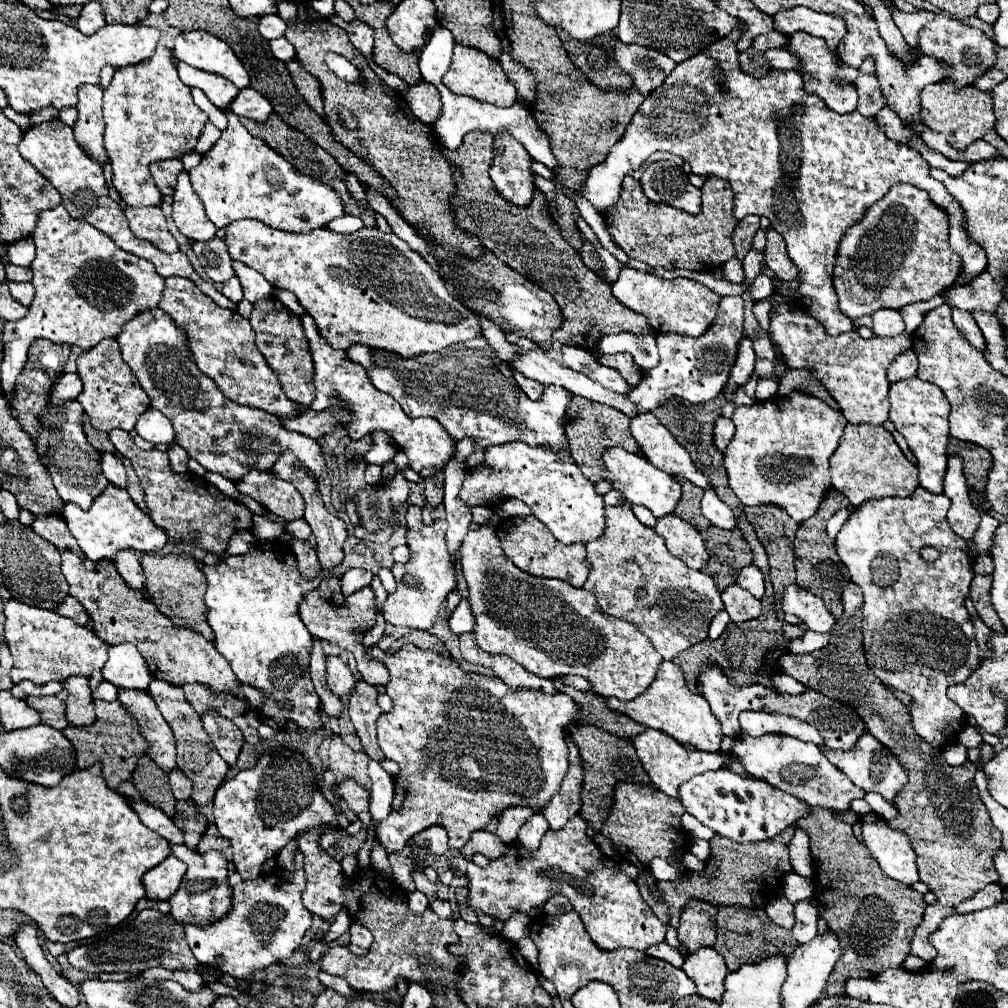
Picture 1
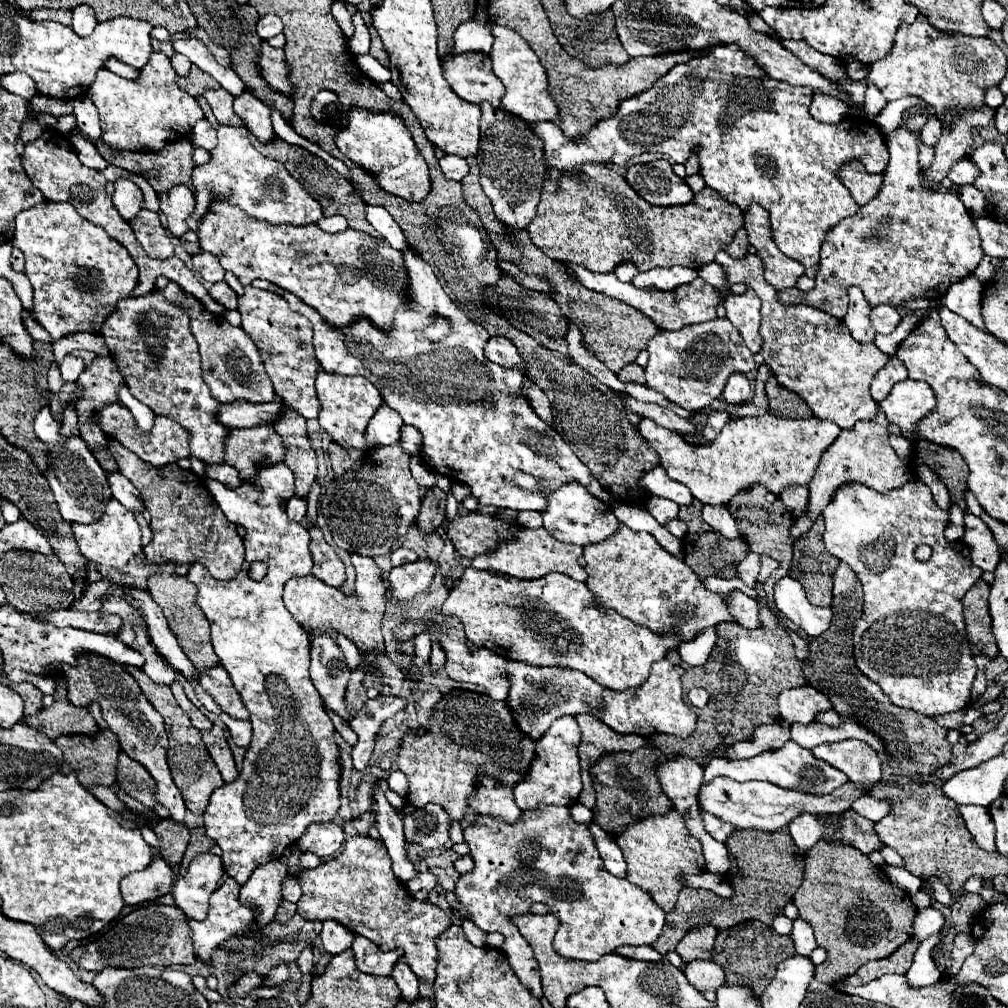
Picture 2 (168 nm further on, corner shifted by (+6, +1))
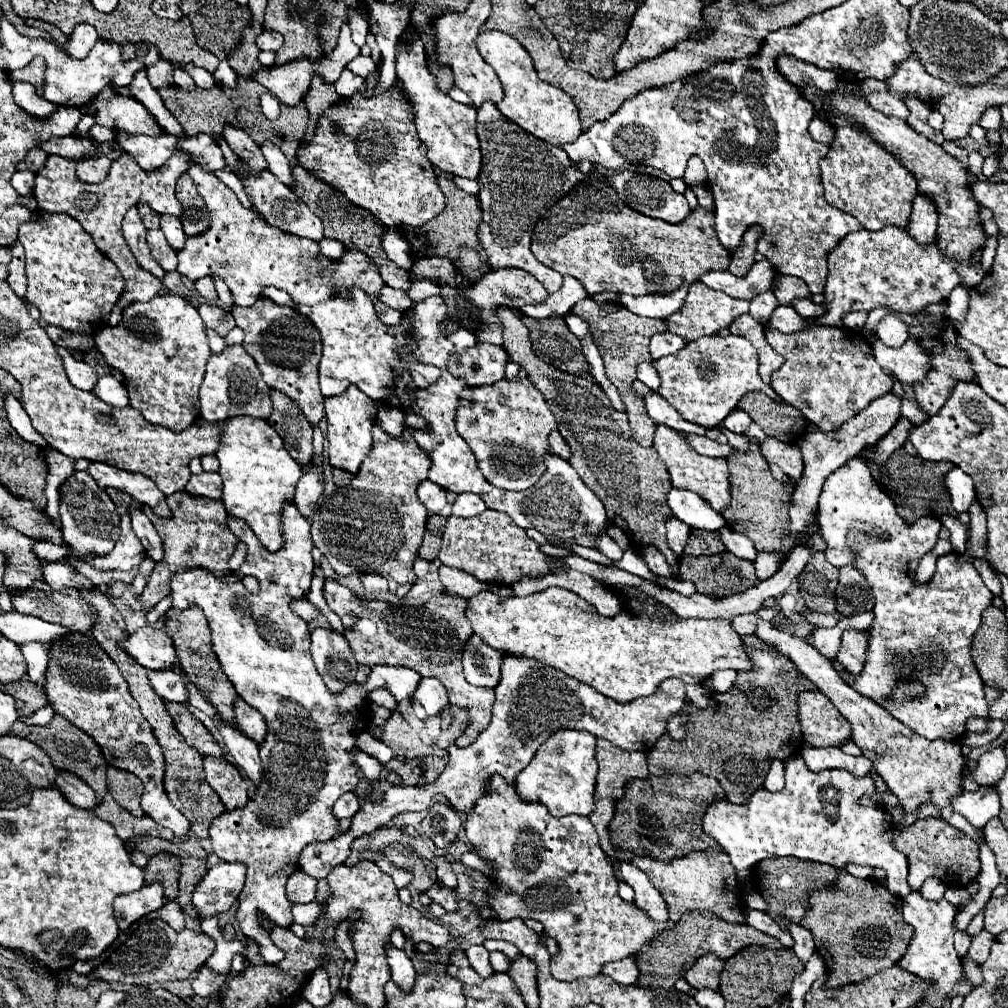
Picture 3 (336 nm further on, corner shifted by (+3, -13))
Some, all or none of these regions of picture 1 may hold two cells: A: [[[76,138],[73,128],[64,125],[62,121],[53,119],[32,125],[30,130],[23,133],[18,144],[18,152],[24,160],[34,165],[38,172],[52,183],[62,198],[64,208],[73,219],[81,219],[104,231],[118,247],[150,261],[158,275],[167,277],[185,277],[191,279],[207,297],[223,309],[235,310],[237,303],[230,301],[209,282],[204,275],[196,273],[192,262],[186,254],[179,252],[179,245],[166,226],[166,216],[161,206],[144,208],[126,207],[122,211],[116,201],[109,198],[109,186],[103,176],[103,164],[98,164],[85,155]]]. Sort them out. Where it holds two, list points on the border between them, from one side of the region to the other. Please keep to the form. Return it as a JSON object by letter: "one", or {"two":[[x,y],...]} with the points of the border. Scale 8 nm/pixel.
{"A":{"two":[[125,211],[124,215],[128,227],[138,237],[147,240],[162,252],[178,252]]}}

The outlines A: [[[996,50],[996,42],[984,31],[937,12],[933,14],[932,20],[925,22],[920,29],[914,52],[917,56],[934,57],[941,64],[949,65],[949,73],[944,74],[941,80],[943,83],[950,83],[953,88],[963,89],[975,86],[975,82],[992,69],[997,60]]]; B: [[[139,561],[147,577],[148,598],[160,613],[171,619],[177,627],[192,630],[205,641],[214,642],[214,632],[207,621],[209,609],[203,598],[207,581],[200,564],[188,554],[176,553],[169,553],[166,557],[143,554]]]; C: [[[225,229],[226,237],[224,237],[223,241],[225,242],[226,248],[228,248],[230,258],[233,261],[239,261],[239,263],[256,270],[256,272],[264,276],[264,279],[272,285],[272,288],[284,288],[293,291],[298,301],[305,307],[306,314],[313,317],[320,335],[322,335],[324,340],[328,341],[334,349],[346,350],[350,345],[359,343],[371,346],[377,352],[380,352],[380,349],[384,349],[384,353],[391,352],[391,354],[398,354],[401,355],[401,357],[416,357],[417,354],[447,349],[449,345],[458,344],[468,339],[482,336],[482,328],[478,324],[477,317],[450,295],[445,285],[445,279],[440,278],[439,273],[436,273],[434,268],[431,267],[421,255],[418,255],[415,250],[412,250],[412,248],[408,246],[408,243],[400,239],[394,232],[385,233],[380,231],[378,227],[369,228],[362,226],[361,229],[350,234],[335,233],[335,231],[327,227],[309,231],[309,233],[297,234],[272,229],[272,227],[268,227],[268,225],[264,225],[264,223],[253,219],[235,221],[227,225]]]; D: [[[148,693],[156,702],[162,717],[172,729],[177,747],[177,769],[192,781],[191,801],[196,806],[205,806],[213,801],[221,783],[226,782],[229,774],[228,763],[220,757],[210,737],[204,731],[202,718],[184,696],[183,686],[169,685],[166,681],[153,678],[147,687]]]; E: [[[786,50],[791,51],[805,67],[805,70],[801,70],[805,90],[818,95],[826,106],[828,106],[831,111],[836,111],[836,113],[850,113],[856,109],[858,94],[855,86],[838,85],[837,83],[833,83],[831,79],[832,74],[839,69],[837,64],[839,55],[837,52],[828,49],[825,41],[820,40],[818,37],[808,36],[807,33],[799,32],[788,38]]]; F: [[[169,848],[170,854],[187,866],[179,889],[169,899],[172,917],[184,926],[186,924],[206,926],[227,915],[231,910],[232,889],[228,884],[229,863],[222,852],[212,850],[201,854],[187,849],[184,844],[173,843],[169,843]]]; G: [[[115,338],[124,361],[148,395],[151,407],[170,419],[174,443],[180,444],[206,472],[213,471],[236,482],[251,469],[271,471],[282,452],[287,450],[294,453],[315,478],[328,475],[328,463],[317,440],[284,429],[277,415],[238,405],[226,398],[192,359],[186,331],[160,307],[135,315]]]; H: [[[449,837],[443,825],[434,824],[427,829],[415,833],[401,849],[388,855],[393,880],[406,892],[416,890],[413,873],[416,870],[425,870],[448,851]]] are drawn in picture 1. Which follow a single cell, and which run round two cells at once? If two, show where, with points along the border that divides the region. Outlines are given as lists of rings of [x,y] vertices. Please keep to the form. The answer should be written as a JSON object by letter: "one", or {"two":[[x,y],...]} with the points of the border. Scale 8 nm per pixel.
{"A":"one","B":"one","C":"one","D":"one","E":"one","F":"one","G":"one","H":"one"}

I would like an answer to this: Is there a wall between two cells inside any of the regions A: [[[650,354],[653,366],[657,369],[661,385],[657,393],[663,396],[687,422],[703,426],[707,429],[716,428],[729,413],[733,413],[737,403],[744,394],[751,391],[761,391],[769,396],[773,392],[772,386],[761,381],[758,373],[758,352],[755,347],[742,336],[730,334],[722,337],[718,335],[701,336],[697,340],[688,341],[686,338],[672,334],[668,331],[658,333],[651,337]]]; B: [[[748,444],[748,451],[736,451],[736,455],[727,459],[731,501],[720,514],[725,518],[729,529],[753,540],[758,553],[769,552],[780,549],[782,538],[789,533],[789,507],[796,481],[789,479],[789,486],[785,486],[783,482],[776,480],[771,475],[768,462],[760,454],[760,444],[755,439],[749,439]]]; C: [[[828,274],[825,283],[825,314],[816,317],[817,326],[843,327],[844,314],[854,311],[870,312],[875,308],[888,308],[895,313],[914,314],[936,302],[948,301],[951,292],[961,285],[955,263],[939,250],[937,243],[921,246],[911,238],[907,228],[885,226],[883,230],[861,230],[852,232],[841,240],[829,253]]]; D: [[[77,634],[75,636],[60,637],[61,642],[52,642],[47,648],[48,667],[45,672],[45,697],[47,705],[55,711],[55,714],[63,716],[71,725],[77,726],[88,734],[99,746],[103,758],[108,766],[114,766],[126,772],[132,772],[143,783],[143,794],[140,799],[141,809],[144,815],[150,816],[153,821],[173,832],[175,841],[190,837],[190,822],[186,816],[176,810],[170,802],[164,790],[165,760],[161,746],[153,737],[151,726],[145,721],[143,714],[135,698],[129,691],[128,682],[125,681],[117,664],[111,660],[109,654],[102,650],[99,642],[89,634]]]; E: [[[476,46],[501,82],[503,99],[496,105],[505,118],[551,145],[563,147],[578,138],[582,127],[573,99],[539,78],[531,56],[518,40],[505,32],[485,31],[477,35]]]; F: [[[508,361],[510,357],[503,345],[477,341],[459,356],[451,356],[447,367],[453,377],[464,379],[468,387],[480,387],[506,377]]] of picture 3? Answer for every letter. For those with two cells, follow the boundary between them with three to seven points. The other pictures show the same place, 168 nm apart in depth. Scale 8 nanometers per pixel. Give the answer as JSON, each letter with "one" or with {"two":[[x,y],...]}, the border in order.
{"A":{"two":[[688,341],[677,351],[653,361]]},"B":"one","C":"one","D":"one","E":"one","F":"one"}

